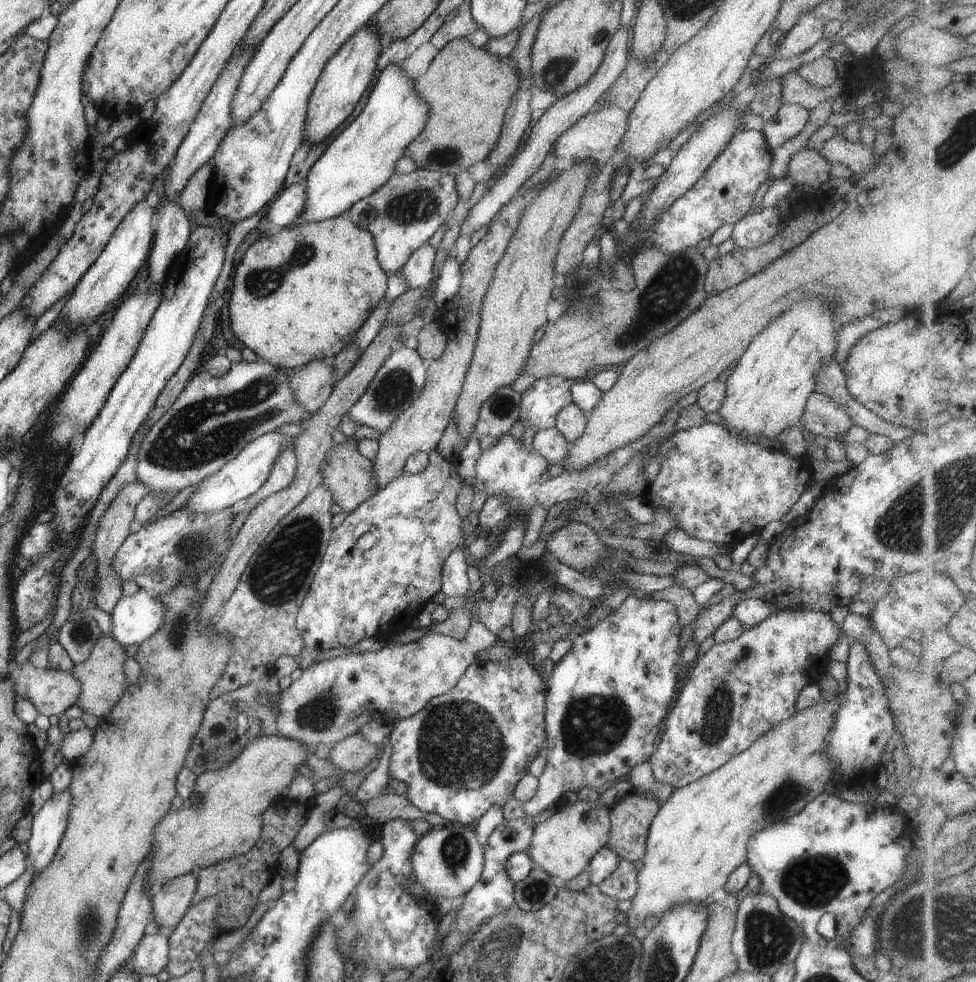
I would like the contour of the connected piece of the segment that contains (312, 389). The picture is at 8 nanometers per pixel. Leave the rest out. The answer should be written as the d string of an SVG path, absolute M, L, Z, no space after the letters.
M314 359L297 368L289 383L295 399L310 412L316 412L328 400L337 382L330 360Z

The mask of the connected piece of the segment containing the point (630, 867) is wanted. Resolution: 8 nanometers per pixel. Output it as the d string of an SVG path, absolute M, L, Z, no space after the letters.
M621 858L618 868L599 882L599 889L602 894L618 901L632 899L639 887L637 874L634 863Z

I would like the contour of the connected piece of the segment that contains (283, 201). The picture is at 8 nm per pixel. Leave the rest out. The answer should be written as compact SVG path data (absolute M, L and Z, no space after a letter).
M304 182L283 187L268 212L268 220L280 228L292 225L302 214L307 199Z

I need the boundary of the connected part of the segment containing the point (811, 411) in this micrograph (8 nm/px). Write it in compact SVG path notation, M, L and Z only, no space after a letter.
M814 390L805 401L801 422L804 428L814 436L820 434L827 439L835 439L853 425L847 412L825 394Z

